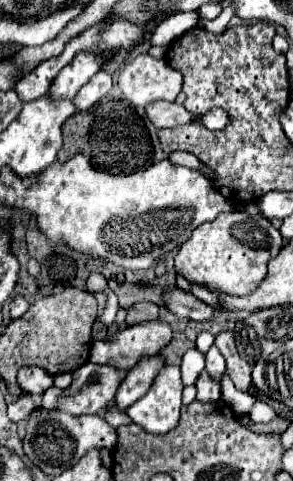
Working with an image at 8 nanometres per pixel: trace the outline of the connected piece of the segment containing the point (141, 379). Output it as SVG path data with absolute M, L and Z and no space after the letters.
M146 356L136 364L136 368L128 370L126 378L122 380L118 392L116 392L116 406L118 410L126 410L130 404L134 404L138 398L142 398L148 388L152 386L154 378L158 376L160 368L166 366L166 358L160 356Z

